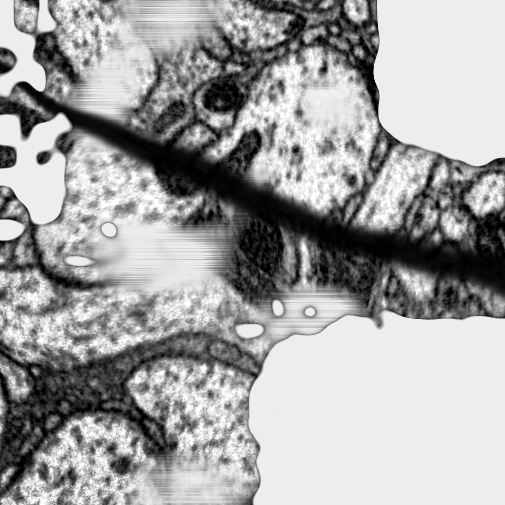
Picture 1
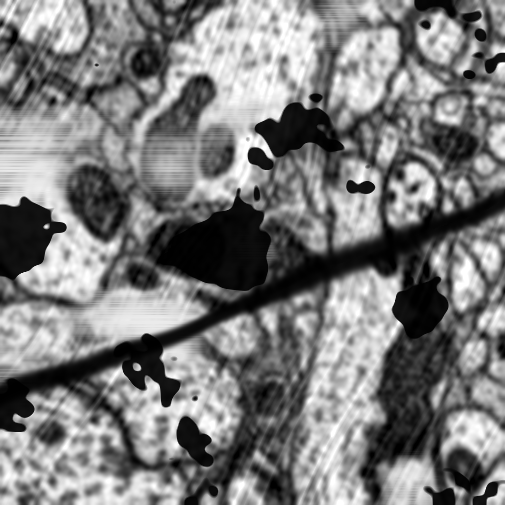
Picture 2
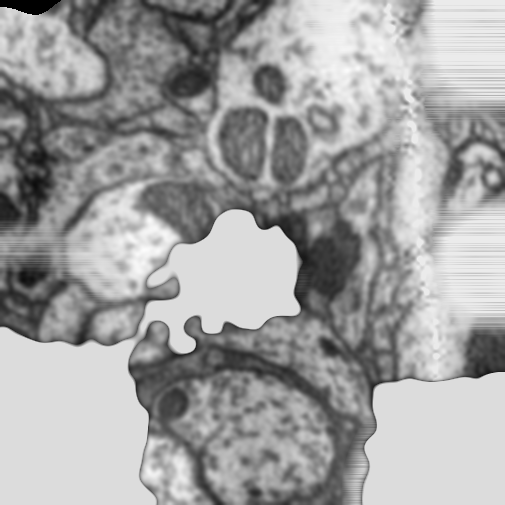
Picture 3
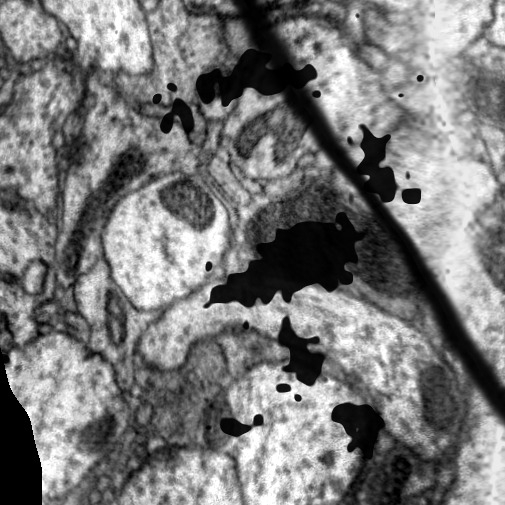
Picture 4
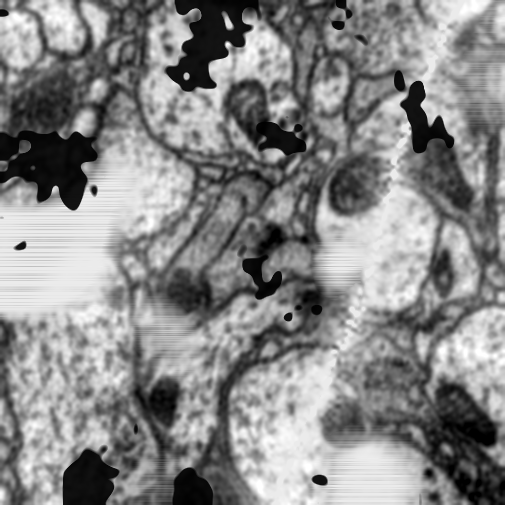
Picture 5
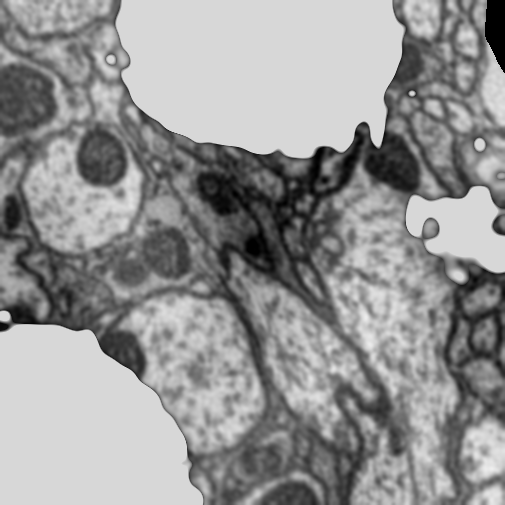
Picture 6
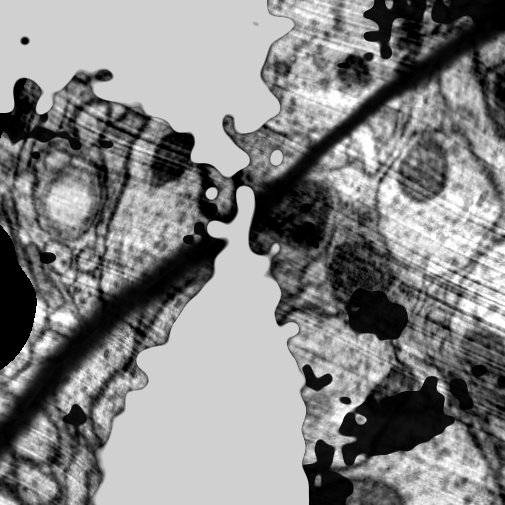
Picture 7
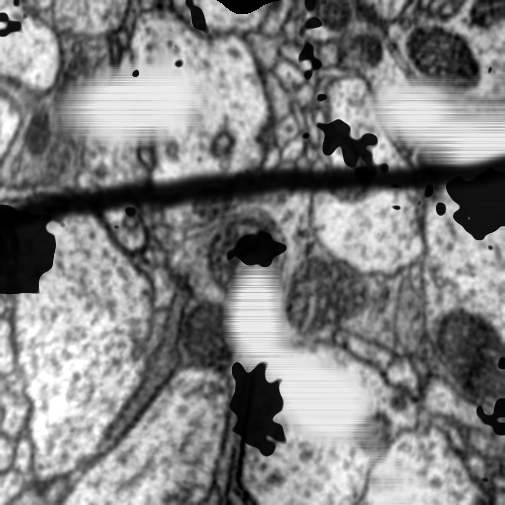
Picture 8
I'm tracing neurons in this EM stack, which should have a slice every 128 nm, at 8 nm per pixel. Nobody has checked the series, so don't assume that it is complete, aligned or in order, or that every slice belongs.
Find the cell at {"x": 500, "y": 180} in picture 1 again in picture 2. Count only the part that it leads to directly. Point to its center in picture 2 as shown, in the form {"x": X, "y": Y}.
{"x": 442, "y": 119}

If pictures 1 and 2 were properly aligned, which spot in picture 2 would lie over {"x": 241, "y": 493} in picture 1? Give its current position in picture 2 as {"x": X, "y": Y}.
{"x": 219, "y": 443}

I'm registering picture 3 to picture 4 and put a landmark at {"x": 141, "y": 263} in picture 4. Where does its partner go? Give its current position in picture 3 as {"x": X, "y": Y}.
{"x": 119, "y": 262}

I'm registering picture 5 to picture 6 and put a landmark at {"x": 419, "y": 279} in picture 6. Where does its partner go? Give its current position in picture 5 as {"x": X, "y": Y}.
{"x": 43, "y": 345}

